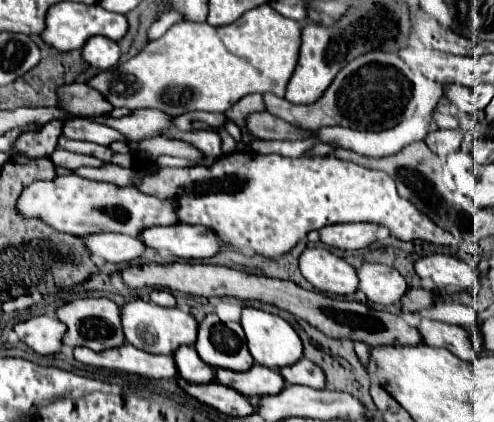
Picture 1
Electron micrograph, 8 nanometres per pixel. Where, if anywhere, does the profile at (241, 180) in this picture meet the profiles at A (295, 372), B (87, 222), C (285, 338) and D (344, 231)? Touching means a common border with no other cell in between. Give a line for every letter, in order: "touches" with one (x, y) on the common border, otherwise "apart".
A: apart
B: touches (161, 198)
C: apart
D: touches (350, 222)

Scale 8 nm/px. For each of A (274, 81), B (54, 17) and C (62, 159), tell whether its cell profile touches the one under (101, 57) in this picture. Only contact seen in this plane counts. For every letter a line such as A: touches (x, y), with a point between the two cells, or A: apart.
A: touches (109, 69)
B: touches (99, 35)
C: apart

